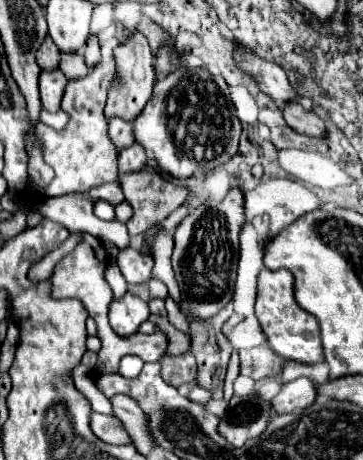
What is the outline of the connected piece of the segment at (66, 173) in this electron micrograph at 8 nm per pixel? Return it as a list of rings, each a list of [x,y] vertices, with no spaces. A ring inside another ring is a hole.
[[[115,59],[99,61],[89,69],[89,73],[81,79],[73,79],[65,87],[61,109],[69,113],[69,123],[63,131],[55,131],[45,127],[43,123],[37,125],[37,137],[43,143],[45,163],[53,167],[55,179],[43,191],[47,197],[55,195],[69,195],[69,193],[85,193],[97,185],[115,181],[117,173],[117,149],[113,147],[107,135],[107,121],[103,117],[103,107],[107,101],[107,91],[115,83],[117,65]]]

